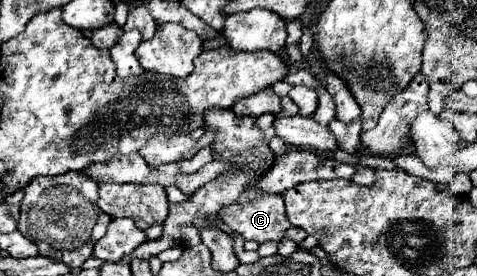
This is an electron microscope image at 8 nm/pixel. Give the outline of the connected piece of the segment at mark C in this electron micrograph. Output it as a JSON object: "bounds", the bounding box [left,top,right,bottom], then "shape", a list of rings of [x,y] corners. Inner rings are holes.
{"bounds":[221,189,291,241],"shape":[[[245,189],[229,209],[221,211],[221,219],[245,241],[281,241],[291,227],[285,215],[281,195],[255,195]]]}

